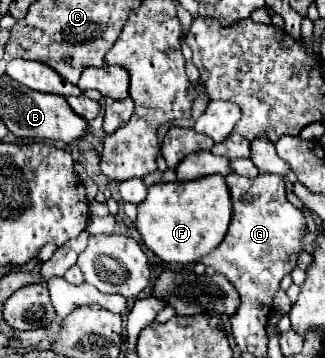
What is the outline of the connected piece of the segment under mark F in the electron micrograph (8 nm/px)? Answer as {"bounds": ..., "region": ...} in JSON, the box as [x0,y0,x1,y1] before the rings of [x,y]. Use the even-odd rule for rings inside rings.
{"bounds":[136,176,232,264],"region":[[[204,176],[190,182],[170,182],[170,184],[154,184],[148,188],[148,198],[138,204],[136,230],[140,232],[144,244],[164,262],[172,264],[190,264],[198,262],[210,250],[214,250],[226,236],[228,224],[232,218],[232,200],[226,186],[224,176]]]}

